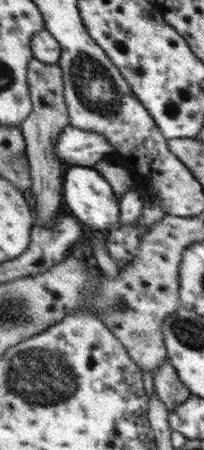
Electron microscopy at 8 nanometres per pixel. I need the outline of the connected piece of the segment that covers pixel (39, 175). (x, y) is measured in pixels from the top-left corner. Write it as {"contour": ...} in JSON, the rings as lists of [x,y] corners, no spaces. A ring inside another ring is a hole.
{"contour":[[[32,57],[27,66],[27,84],[31,99],[30,115],[20,124],[25,138],[29,172],[33,179],[30,194],[35,202],[36,225],[49,228],[56,221],[56,210],[62,202],[62,161],[57,157],[57,143],[65,127],[70,125],[69,108],[64,104],[64,70],[59,64],[46,64]]]}

